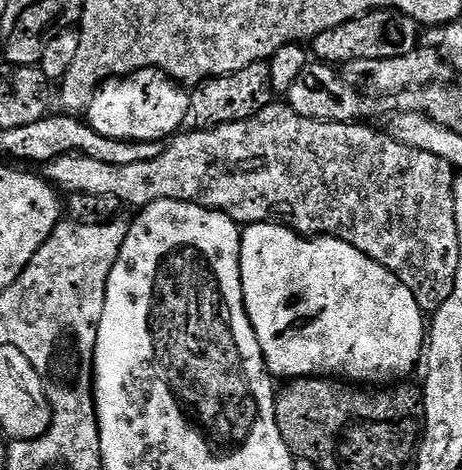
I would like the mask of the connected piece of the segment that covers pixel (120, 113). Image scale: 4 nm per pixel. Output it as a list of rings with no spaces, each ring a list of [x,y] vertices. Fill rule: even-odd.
[[[150,67],[102,83],[85,113],[85,122],[97,129],[101,137],[124,139],[130,143],[154,143],[174,136],[182,128],[179,126],[188,122],[190,109],[190,94],[170,75]]]

